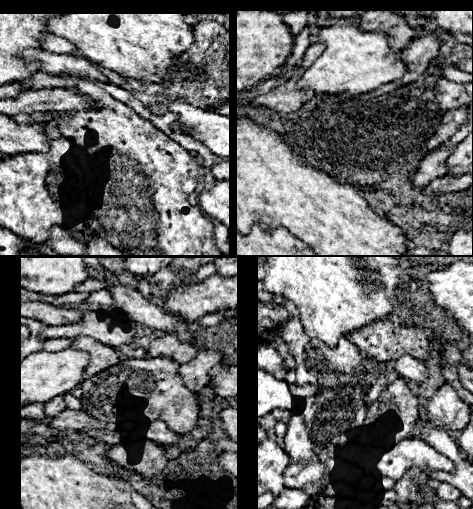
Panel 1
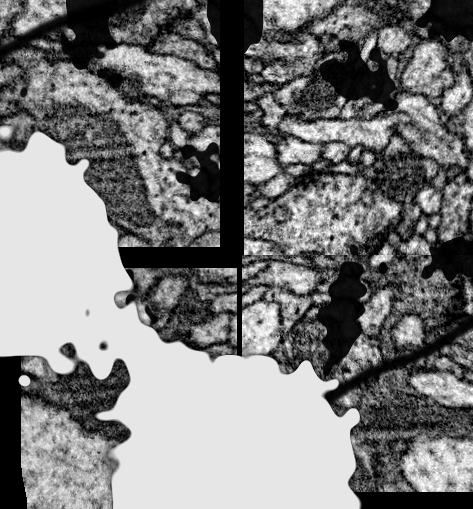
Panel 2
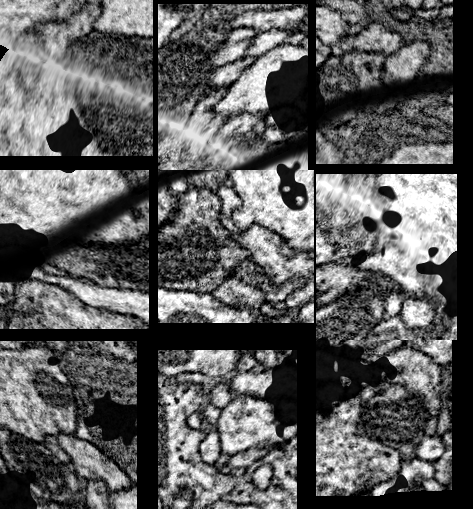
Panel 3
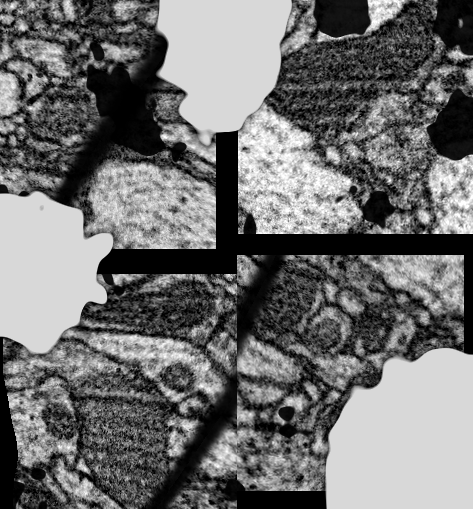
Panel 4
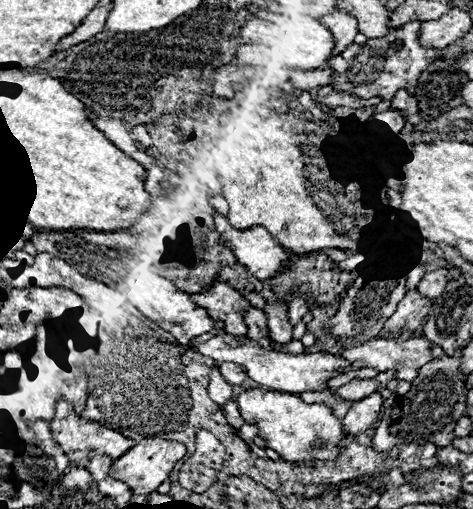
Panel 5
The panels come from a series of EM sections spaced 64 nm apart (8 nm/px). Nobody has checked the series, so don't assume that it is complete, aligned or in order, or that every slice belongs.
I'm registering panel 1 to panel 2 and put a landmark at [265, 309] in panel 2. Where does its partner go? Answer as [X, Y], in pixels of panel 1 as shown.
[80, 353]

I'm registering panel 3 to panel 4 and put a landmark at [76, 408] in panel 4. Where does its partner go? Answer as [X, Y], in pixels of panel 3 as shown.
[60, 370]

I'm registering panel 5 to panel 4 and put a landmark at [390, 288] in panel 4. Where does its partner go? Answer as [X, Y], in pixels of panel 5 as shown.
[467, 268]

